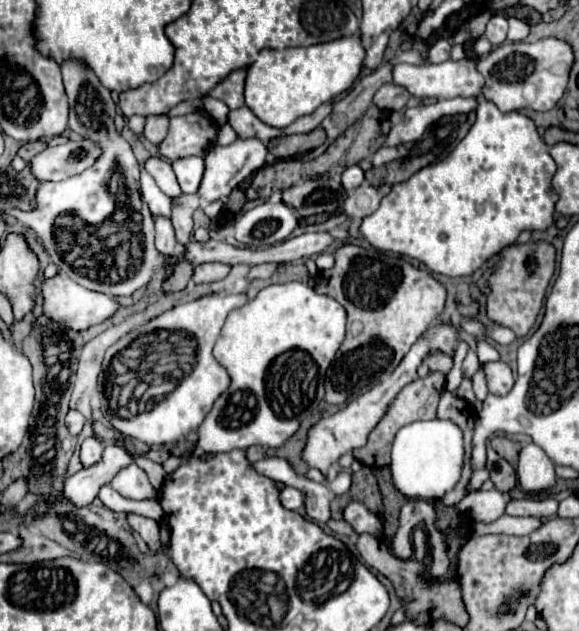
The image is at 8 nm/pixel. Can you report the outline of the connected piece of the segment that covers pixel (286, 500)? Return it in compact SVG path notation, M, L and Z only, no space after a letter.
M287 486L287 488L281 490L281 504L287 510L297 510L297 508L303 506L303 502L305 502L305 494L301 490L291 488L291 486Z

